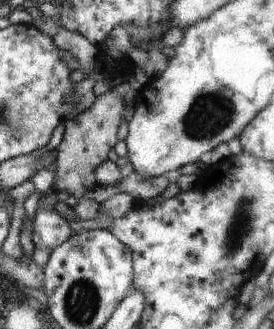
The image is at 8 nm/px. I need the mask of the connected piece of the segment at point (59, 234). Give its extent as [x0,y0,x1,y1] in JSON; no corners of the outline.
[31,192,74,251]

